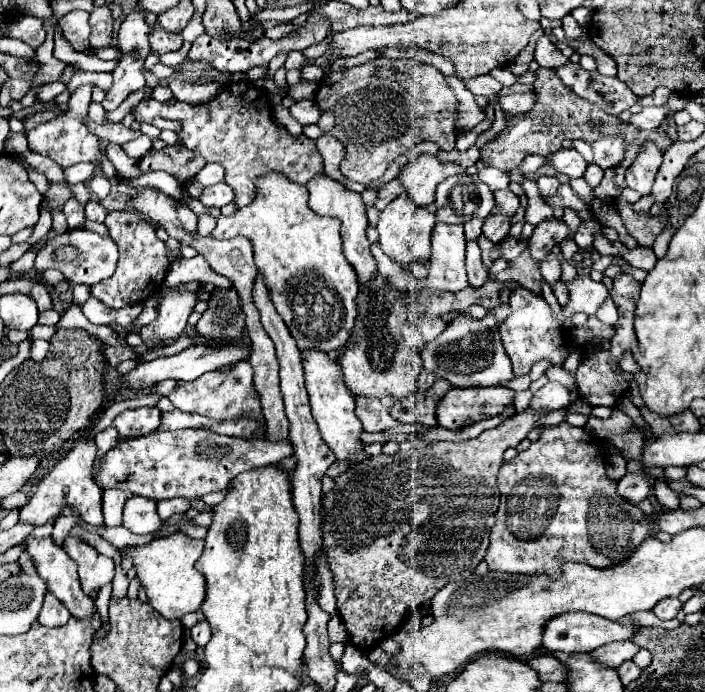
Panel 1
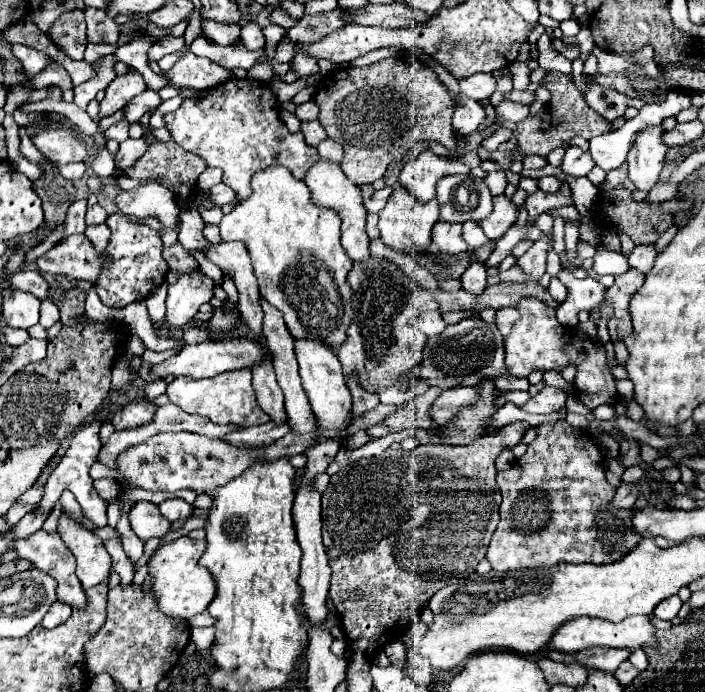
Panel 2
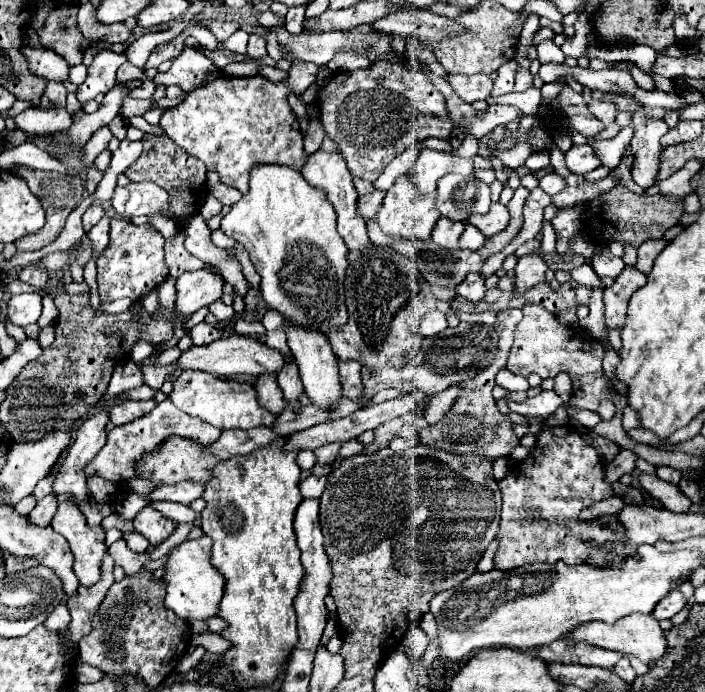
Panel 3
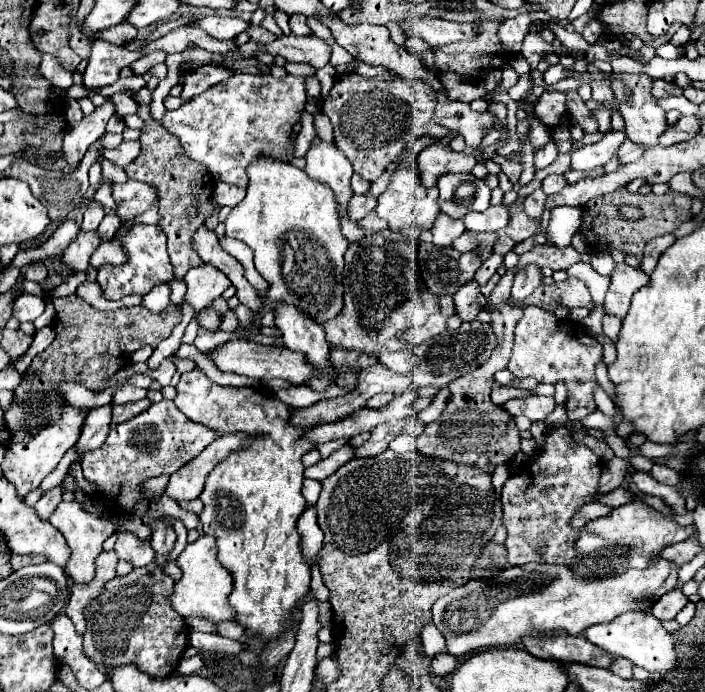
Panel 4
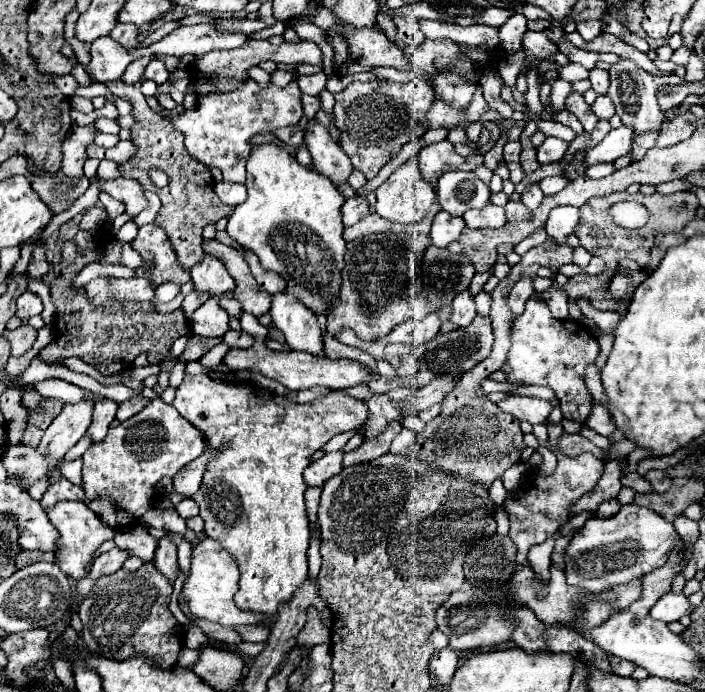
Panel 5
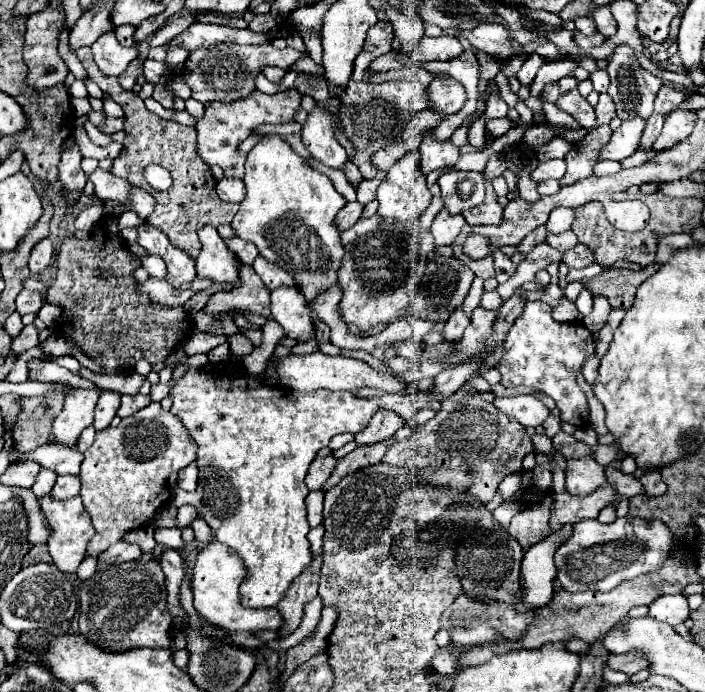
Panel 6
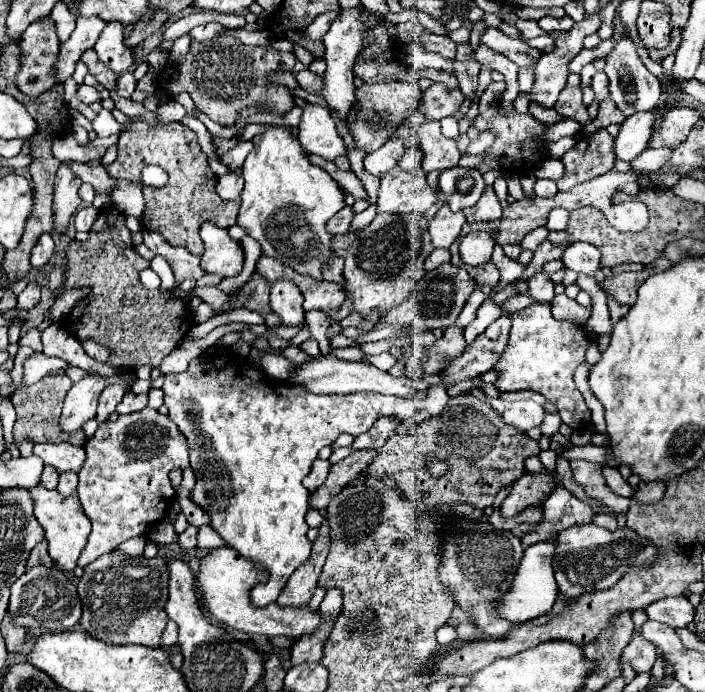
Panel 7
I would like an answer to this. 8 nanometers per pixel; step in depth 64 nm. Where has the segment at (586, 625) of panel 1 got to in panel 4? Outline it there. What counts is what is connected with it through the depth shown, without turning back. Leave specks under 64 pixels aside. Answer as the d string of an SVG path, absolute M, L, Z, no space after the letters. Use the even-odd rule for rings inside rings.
M626 612L608 624L594 624L588 630L584 630L584 638L604 648L612 656L628 658L630 662L646 668L654 676L664 676L668 670L676 668L672 636L662 628L662 622L656 620L650 612Z

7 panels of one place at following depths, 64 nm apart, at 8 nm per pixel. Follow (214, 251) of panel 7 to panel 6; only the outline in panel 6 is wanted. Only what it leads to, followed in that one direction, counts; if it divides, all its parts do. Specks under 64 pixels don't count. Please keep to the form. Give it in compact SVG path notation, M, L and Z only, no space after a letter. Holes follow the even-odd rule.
M204 226L200 232L202 252L196 258L196 276L212 280L214 284L234 286L238 280L236 272L236 254L228 250L212 226Z

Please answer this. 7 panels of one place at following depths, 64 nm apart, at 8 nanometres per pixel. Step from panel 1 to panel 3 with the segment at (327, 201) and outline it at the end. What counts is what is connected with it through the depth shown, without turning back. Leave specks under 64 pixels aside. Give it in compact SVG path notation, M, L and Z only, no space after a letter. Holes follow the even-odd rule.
M316 150L308 158L308 162L306 162L304 170L302 170L302 176L304 176L304 180L308 184L322 190L326 200L334 206L334 210L338 214L338 232L340 232L346 248L348 250L364 250L364 248L368 248L370 240L368 240L368 234L366 234L366 220L358 214L358 196L360 194L354 188L354 182L352 182L352 176L350 176L348 168L346 168L344 158L340 154L336 154L336 152L330 154L330 152Z

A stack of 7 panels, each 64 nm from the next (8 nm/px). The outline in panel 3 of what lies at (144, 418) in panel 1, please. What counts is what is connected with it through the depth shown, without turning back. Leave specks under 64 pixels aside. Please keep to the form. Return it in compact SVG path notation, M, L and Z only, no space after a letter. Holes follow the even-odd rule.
M126 400L118 406L112 406L110 420L114 426L128 424L132 420L138 420L140 416L146 416L156 406L154 400Z

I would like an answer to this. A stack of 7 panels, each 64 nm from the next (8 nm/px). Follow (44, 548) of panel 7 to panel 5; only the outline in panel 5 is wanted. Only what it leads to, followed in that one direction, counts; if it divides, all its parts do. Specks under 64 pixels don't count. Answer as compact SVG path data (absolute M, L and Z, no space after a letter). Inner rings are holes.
M20 552L16 556L16 568L24 568L28 564L34 562L54 562L54 554L52 552Z

